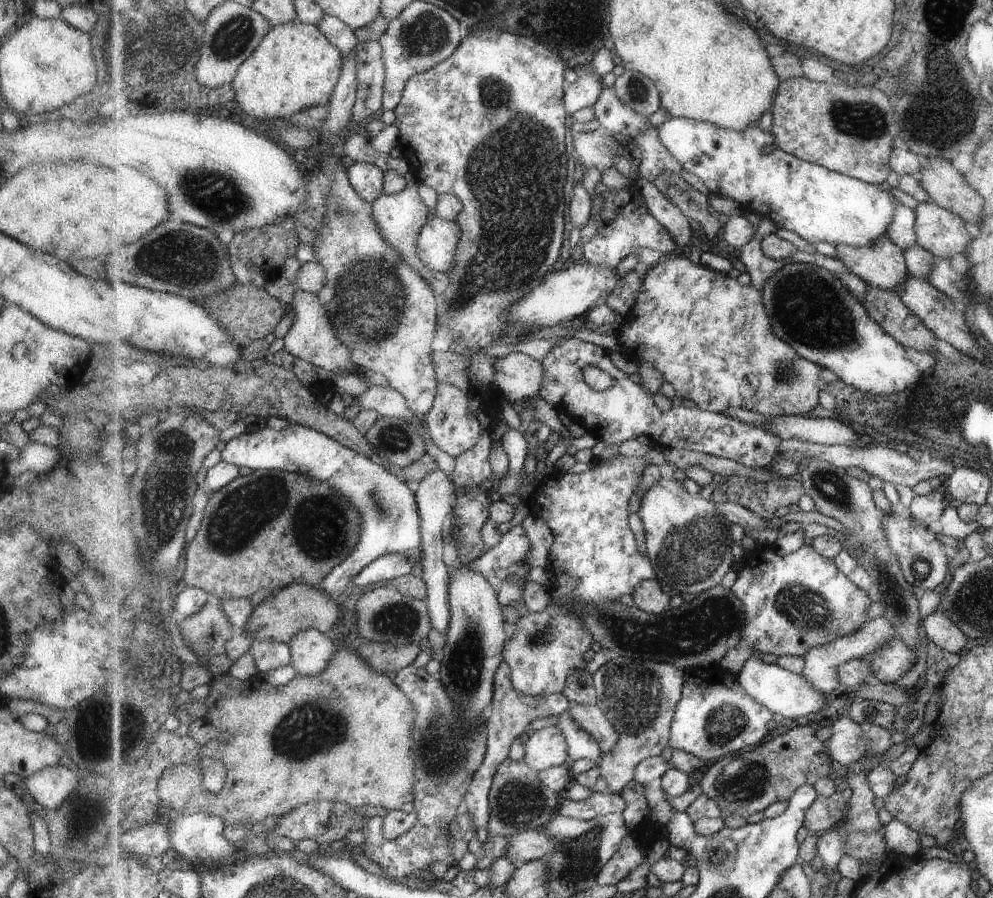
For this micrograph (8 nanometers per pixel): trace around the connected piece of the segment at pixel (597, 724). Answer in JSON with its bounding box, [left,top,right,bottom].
[568,703,621,754]

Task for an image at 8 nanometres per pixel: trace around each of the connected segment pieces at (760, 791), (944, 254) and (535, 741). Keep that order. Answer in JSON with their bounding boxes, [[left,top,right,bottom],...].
[[700,725,833,819],[915,202,973,260],[524,725,570,772]]

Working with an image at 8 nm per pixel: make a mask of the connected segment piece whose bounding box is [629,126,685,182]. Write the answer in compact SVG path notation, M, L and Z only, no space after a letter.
M649 126L641 134L629 138L641 152L641 162L637 166L638 178L655 182L661 174L685 171L683 164L671 154L671 150L661 142L656 128Z

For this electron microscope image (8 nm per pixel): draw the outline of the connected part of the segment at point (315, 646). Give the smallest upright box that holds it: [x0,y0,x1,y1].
[288,630,337,676]

